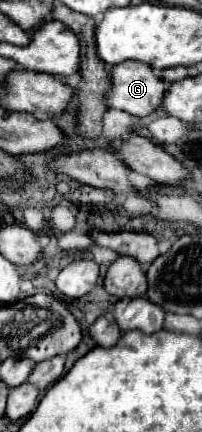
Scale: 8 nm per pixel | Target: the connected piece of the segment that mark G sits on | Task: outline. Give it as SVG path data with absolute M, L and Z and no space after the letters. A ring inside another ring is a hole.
M124 61L108 69L112 75L112 89L106 99L108 107L128 111L134 117L148 117L160 109L166 95L164 79L146 63Z

